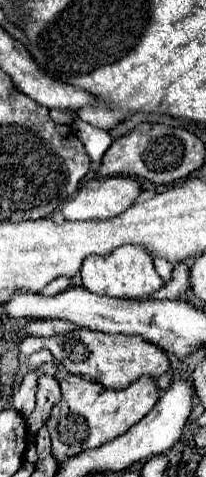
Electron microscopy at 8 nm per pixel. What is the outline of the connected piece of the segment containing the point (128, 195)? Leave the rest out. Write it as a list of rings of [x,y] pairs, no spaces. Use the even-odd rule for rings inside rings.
[[[131,177],[89,179],[83,187],[61,205],[63,219],[89,221],[111,219],[133,205],[141,185]]]

